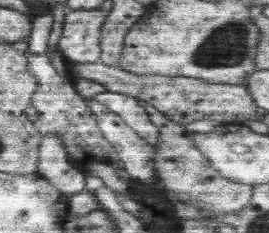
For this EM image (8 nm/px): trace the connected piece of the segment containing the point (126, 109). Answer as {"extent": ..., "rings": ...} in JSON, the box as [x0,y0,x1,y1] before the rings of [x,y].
{"extent":[86,91,159,161],"rings":[[[103,91],[90,98],[86,98],[86,103],[90,100],[100,102],[102,106],[106,106],[111,112],[117,113],[136,133],[148,142],[153,149],[153,157],[155,161],[155,145],[159,138],[159,128],[151,122],[148,112],[134,99],[131,95],[114,93],[111,91]]]}

